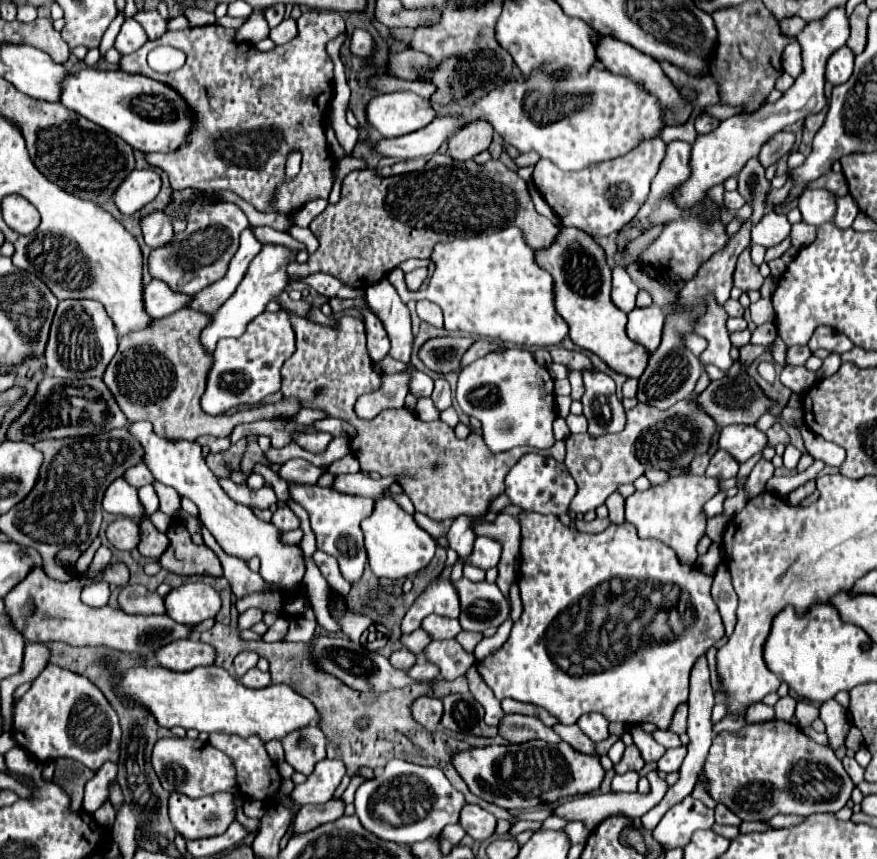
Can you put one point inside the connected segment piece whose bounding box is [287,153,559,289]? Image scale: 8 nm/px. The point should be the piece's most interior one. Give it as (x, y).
(379, 222)

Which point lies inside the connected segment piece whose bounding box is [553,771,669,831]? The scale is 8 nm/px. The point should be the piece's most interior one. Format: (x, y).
(592, 809)

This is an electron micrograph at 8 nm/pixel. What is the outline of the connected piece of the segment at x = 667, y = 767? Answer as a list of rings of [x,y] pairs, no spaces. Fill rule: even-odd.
[[[679,745],[679,747],[673,747],[673,749],[667,749],[665,755],[657,761],[659,765],[659,771],[665,771],[665,773],[671,773],[671,771],[677,771],[685,759],[685,753],[687,753],[687,747],[685,745]]]

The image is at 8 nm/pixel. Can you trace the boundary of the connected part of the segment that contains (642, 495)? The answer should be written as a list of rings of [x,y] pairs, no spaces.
[[[675,475],[663,485],[653,485],[647,491],[635,491],[625,499],[625,521],[633,523],[639,537],[653,537],[677,553],[681,563],[693,565],[697,559],[697,541],[705,535],[705,517],[701,515],[703,505],[717,493],[717,479],[695,477],[695,475]]]

